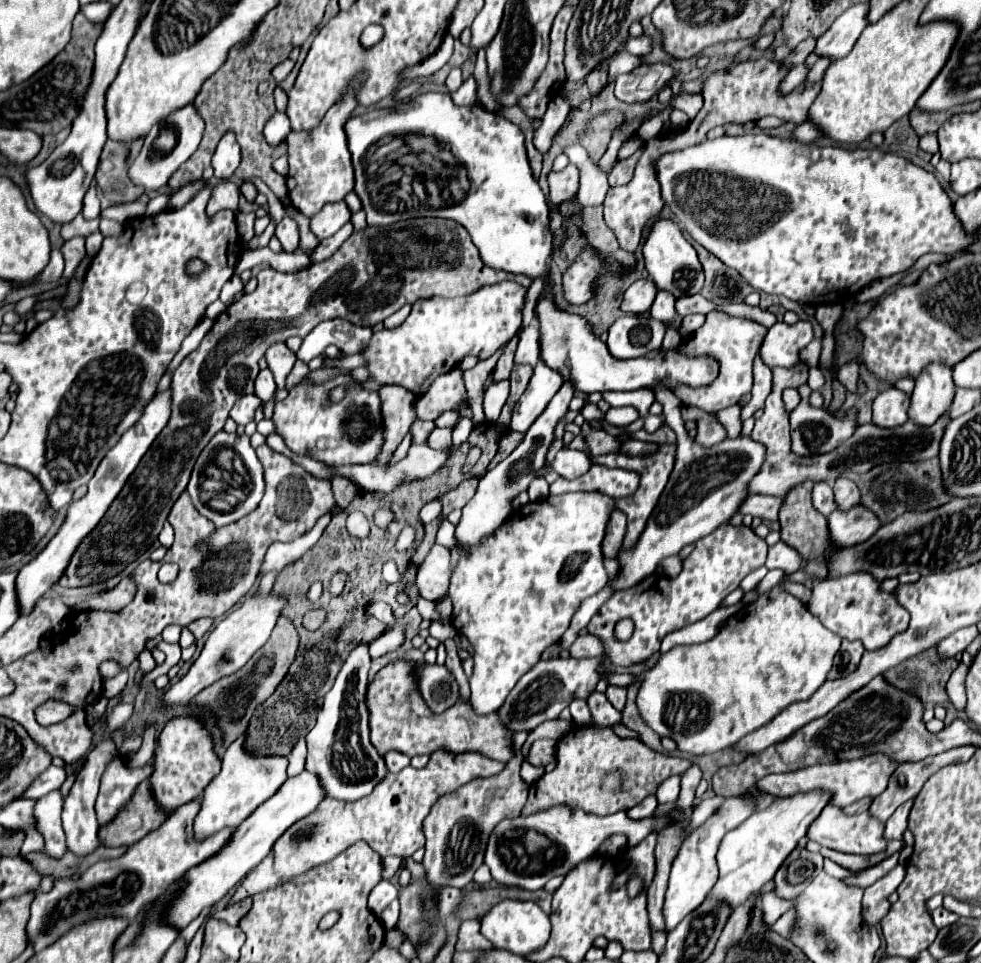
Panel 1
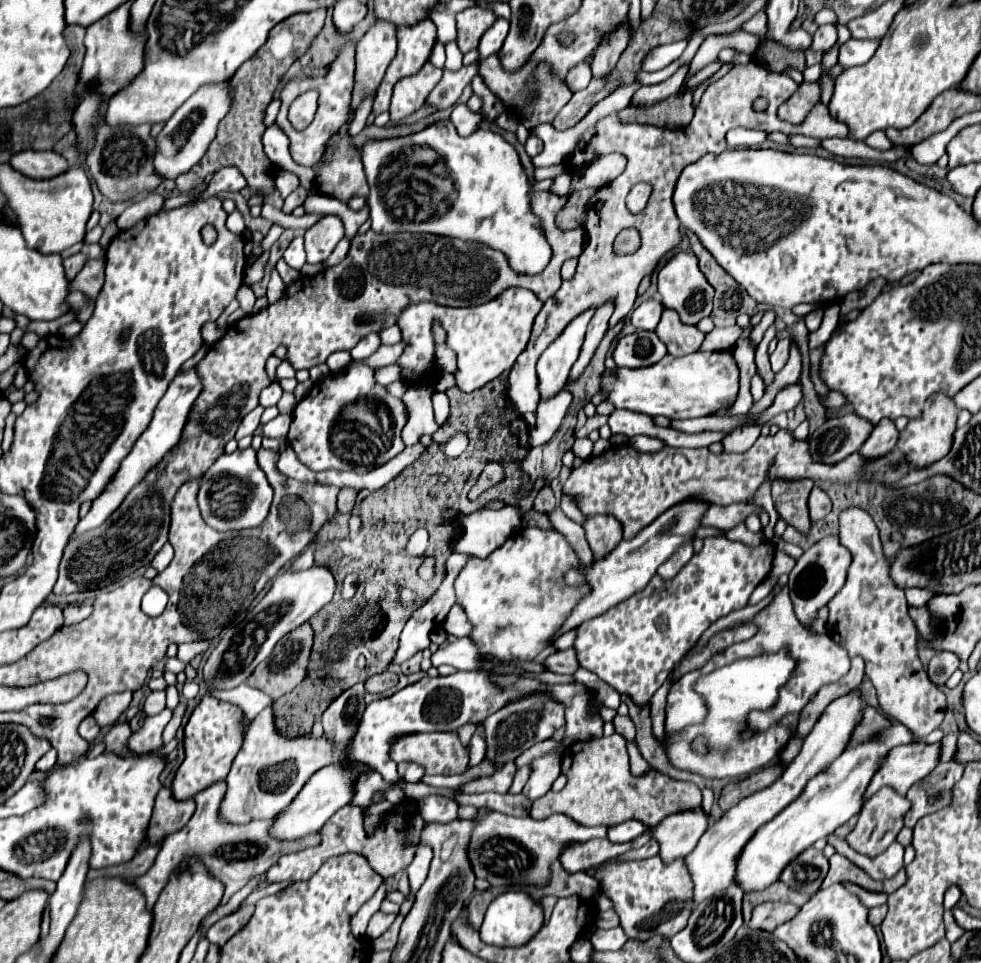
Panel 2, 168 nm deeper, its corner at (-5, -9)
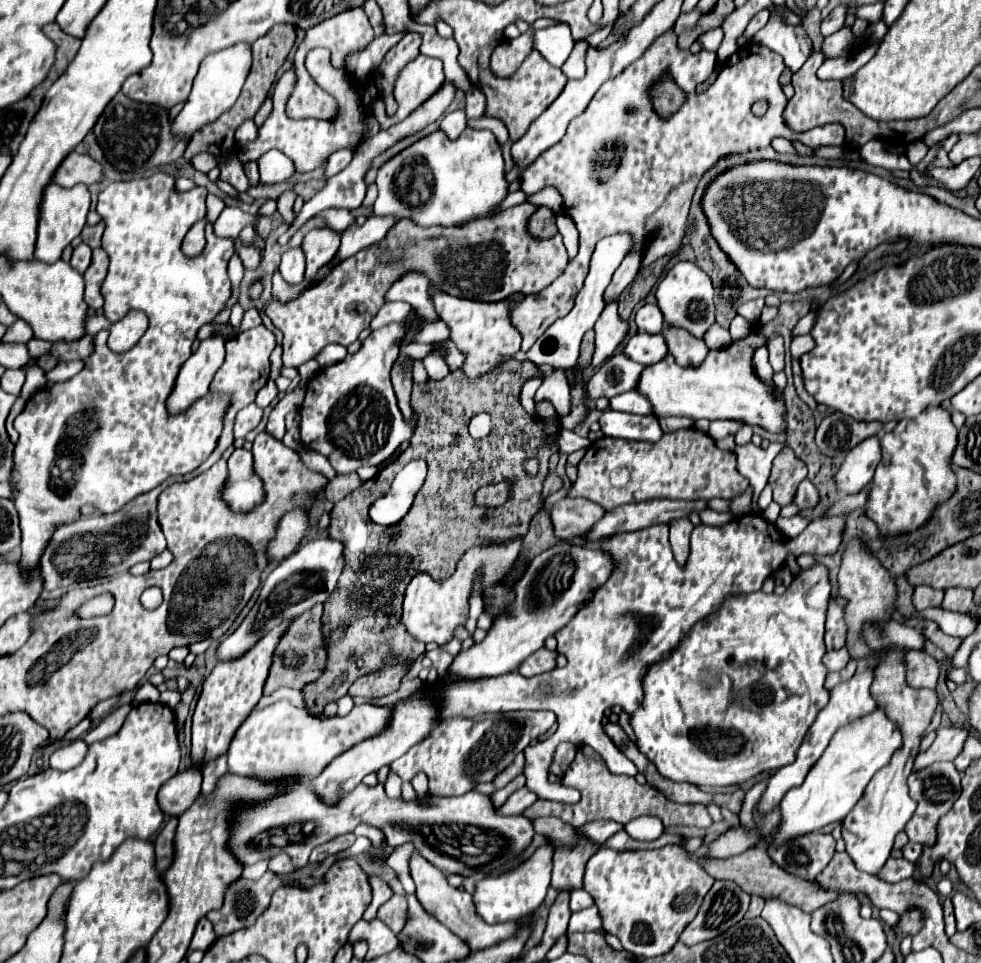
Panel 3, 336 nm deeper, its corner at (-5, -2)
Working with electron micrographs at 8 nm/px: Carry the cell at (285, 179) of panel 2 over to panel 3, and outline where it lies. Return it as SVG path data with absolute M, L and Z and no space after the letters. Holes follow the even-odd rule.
M291 189L285 191L283 195L279 195L279 199L277 199L279 213L281 213L281 217L285 219L287 225L291 225L291 221L293 221L293 203L295 203L295 199L297 199L297 193L291 191Z

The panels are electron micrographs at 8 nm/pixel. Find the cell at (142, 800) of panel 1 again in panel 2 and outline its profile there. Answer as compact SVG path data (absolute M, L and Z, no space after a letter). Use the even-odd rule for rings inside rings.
M161 788L157 794L157 800L155 800L151 822L149 822L147 840L151 844L155 844L161 838L165 838L167 834L181 830L193 816L193 812L195 812L193 798L177 800L177 798L173 798L169 788Z

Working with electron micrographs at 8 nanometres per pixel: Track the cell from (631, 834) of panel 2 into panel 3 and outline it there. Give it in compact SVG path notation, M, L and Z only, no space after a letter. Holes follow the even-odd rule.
M591 821L585 827L581 827L579 831L583 831L583 835L587 835L591 841L595 843L605 843L605 839L609 839L613 833L621 831L623 823L615 823L615 821Z

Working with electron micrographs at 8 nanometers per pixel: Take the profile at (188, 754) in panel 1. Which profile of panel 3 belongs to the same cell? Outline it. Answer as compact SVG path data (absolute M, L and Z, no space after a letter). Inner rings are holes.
M285 623L283 627L275 627L275 631L269 631L265 639L261 639L251 651L247 651L247 655L235 661L217 663L211 675L205 679L203 691L199 695L199 701L193 713L193 749L191 749L193 765L209 763L211 759L217 759L229 751L235 731L241 727L241 723L249 717L249 713L261 699L263 683L271 667L273 649L287 625L289 623Z

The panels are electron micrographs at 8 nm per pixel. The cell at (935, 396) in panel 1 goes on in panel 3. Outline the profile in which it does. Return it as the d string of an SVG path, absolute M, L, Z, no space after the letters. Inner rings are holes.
M931 405L913 419L903 419L899 425L881 437L883 459L875 469L867 515L879 525L881 533L907 533L927 521L933 509L955 491L955 475L951 471L951 455L957 445L957 429L951 415L941 405Z

